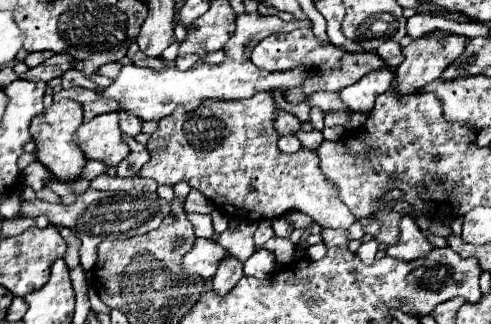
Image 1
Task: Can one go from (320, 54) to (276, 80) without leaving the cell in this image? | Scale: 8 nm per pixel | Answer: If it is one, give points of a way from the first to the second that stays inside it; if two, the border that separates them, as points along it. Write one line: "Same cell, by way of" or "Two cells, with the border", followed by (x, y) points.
Two cells, with the border (250, 58), (258, 67), (258, 70), (268, 72), (286, 71), (300, 64), (307, 64), (312, 65), (314, 71)

